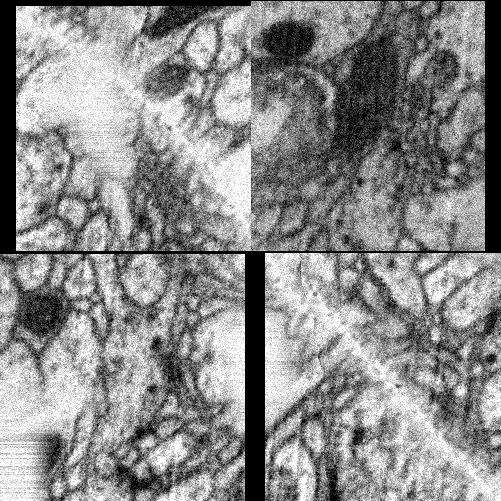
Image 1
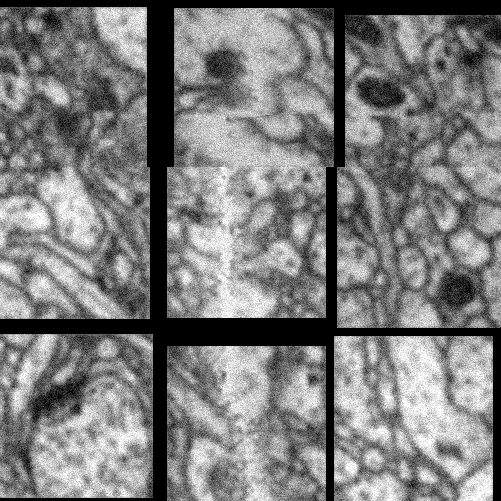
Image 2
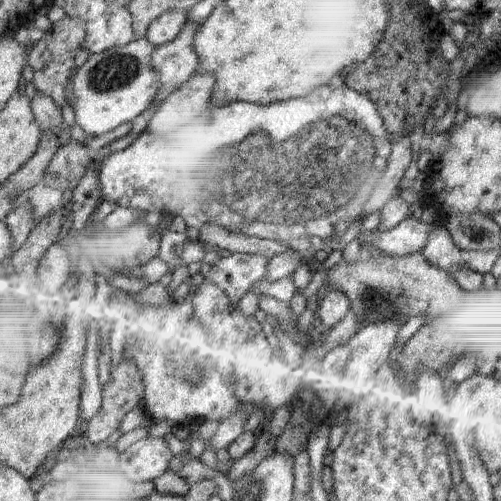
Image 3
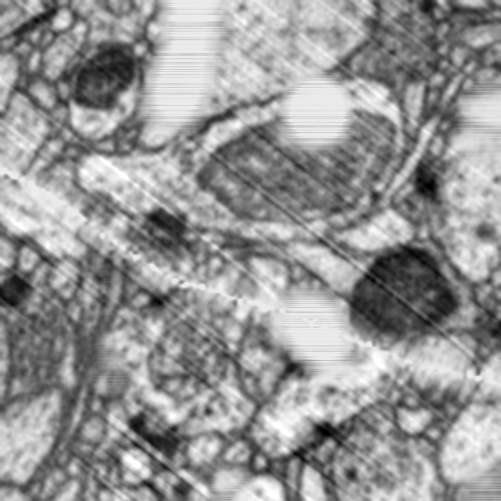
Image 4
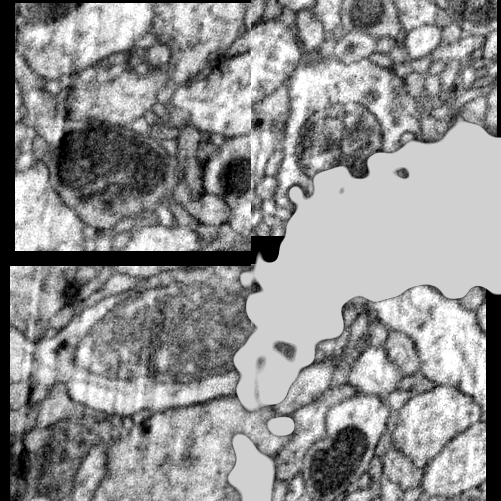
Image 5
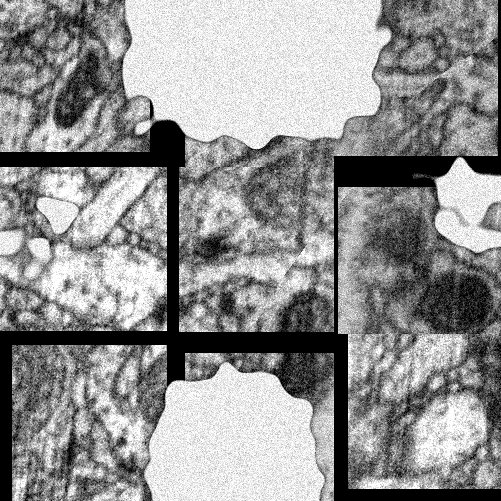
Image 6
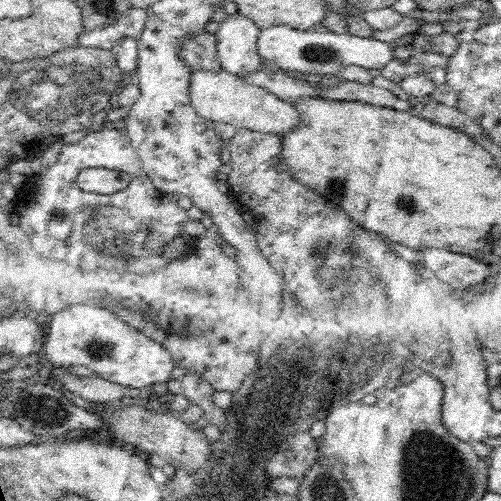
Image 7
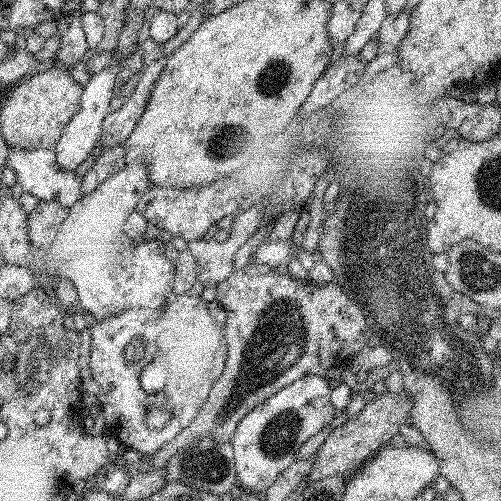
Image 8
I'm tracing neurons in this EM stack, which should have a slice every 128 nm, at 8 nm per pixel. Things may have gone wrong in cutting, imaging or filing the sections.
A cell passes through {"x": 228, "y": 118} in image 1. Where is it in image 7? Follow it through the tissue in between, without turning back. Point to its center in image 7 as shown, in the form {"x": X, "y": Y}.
{"x": 217, "y": 96}

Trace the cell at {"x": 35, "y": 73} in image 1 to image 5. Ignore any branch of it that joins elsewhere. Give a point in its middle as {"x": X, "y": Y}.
{"x": 478, "y": 453}

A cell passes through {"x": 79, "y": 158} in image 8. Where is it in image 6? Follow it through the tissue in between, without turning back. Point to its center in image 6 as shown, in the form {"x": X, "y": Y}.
{"x": 82, "y": 87}

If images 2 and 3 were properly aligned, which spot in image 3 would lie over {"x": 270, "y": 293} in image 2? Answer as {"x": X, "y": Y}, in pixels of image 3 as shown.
{"x": 193, "y": 295}

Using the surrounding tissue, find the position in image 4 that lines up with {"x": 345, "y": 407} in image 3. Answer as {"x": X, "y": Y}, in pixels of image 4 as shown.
{"x": 341, "y": 410}

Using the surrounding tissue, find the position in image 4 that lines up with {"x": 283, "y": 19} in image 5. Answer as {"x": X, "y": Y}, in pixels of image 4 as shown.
{"x": 267, "y": 473}

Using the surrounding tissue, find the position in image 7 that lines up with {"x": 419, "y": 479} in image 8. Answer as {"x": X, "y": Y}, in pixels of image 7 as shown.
{"x": 113, "y": 495}

